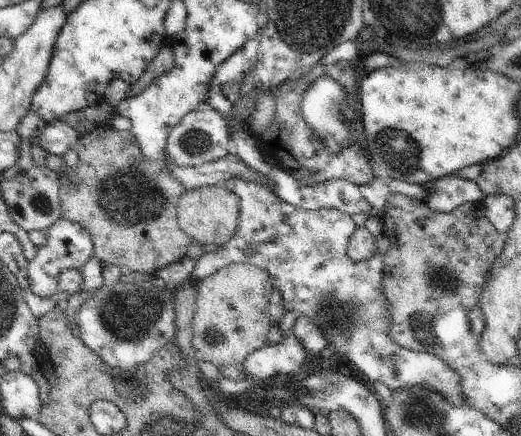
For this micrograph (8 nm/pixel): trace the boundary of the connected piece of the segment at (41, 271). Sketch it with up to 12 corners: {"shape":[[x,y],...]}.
{"shape":[[57,217],[27,267],[27,286],[48,297],[57,277],[93,256],[90,232]]}

